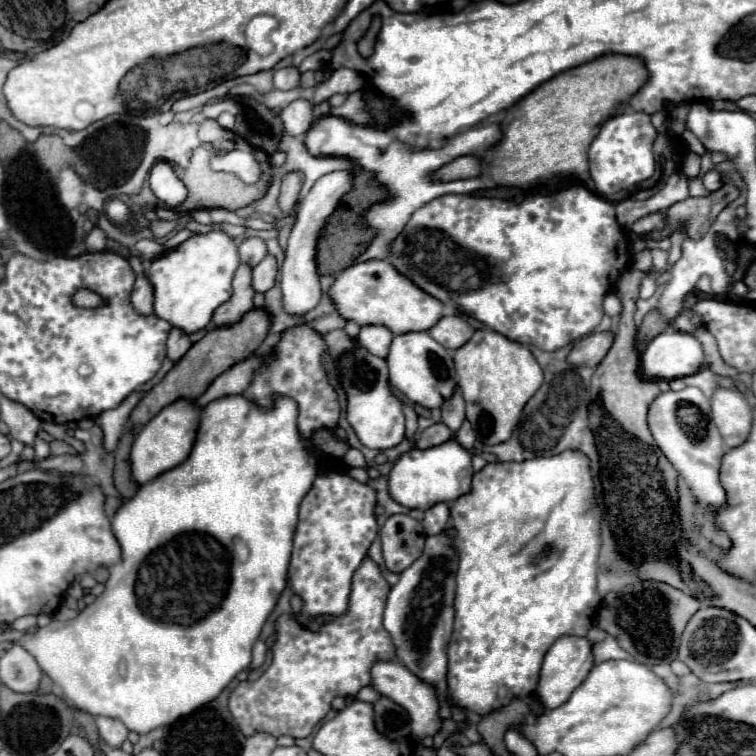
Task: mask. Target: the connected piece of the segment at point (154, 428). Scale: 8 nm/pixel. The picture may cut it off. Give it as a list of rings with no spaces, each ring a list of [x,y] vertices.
[[[184,399],[164,407],[154,419],[150,419],[134,437],[134,443],[130,449],[132,479],[138,485],[146,485],[148,481],[156,479],[164,471],[170,471],[178,463],[182,463],[194,443],[194,431],[198,427],[198,419],[200,419],[200,411],[194,411],[194,405]]]

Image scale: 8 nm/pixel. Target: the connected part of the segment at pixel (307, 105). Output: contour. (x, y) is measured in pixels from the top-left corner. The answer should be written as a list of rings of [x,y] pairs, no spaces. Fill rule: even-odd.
[[[298,99],[280,111],[280,119],[282,119],[288,135],[292,135],[292,137],[304,135],[314,121],[312,103],[306,99]]]

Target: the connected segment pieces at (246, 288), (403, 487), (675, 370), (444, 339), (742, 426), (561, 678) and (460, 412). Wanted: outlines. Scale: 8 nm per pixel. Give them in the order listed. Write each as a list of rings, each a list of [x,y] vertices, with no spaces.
[[[240,265],[234,281],[232,281],[232,297],[214,311],[214,325],[216,327],[228,327],[238,323],[250,309],[252,309],[252,297],[254,297],[254,289],[250,283],[252,269],[246,265]]]
[[[450,439],[438,447],[426,451],[412,449],[404,453],[392,467],[388,475],[390,495],[404,507],[410,509],[430,509],[436,503],[452,503],[458,497],[470,493],[472,489],[472,453],[464,449],[456,439]]]
[[[666,331],[652,339],[640,355],[644,379],[678,379],[696,373],[704,363],[704,349],[694,335]]]
[[[458,315],[442,317],[432,329],[428,329],[428,335],[446,349],[462,347],[470,339],[472,333],[474,333],[472,327]]]
[[[718,387],[712,395],[712,415],[728,449],[742,445],[752,427],[752,409],[740,391]]]
[[[564,635],[560,637],[550,651],[544,657],[542,671],[540,671],[540,681],[538,681],[538,695],[546,707],[560,707],[566,703],[566,699],[572,695],[576,687],[582,685],[590,669],[594,667],[594,655],[592,655],[592,643],[588,637],[576,637],[576,635]]]
[[[460,389],[454,391],[454,399],[442,407],[442,423],[446,423],[452,431],[458,431],[464,421],[464,399],[460,395]]]

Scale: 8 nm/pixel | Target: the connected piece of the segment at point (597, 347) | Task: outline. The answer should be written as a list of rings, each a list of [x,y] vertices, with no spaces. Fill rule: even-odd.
[[[590,333],[572,347],[566,361],[574,367],[596,367],[606,357],[612,341],[612,333]]]

